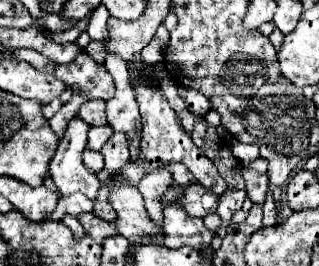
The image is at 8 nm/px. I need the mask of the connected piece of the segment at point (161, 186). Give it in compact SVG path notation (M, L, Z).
M159 166L157 170L149 172L141 184L137 186L143 200L145 200L145 208L149 212L149 216L155 220L155 224L163 224L163 206L161 206L161 196L165 192L165 188L169 188L169 184L173 184L173 176L171 172L167 172L163 166Z

